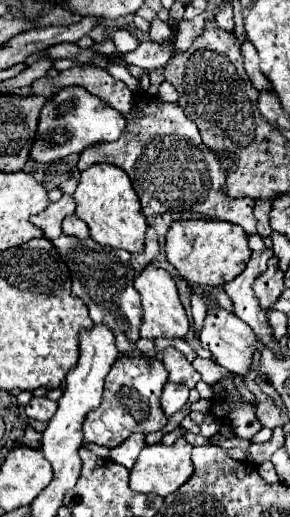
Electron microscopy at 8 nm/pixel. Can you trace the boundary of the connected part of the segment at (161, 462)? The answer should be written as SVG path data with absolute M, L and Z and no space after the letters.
M178 438L172 446L164 446L164 444L144 446L134 468L130 470L130 488L140 494L158 494L158 496L172 494L192 476L190 450L192 446L186 442L186 438Z

